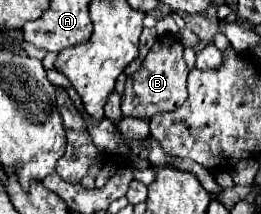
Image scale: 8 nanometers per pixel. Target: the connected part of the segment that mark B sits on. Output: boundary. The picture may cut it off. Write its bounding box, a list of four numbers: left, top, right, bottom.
[122,35,188,119]

